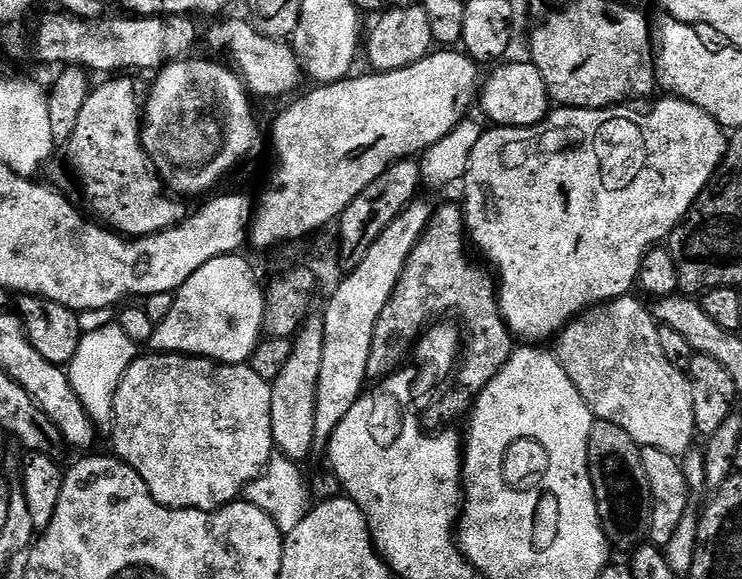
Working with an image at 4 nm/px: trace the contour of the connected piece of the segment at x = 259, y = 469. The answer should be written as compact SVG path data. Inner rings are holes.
M151 354L152 356L137 355L132 365L126 369L117 386L116 397L113 398L112 444L115 455L125 460L131 468L138 470L142 482L150 490L150 494L159 504L167 508L193 508L203 512L213 512L234 500L241 499L244 487L254 482L268 467L269 460L274 455L272 443L272 427L270 426L270 398L272 397L272 385L269 381L258 378L254 370L248 364L221 364L215 360L190 356L187 354Z

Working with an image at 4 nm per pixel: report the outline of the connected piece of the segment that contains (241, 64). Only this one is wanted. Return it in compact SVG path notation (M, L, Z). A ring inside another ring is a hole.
M247 19L224 20L214 25L208 32L208 44L214 51L221 52L225 56L221 57L240 73L241 80L253 97L265 96L268 100L276 100L279 96L291 97L301 91L300 83L306 80L306 69L291 43L269 39Z

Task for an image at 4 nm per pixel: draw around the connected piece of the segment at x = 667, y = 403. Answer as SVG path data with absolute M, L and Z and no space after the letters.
M635 295L619 296L616 300L609 300L606 304L598 304L593 308L589 308L587 312L579 314L575 320L563 329L557 335L555 353L559 358L560 365L566 370L567 376L575 384L575 388L583 396L583 400L590 406L593 417L606 422L614 422L614 426L622 426L622 430L626 430L626 434L630 434L630 438L634 438L634 442L639 444L641 448L657 448L666 454L677 458L683 458L694 448L692 439L697 439L696 423L694 422L694 402L692 401L692 382L681 369L674 366L674 362L670 362L670 358L666 358L666 353L662 350L662 342L658 342L658 334L660 333L660 325L657 324L649 305L643 304L640 300L635 300Z

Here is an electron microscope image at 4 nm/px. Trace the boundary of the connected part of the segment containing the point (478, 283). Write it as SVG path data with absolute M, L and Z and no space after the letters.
M459 203L437 207L432 213L418 246L414 246L414 250L410 250L410 258L406 258L402 278L398 278L398 286L394 286L394 294L390 298L386 310L382 310L382 314L378 314L378 326L374 326L374 342L370 342L369 373L373 377L383 378L392 375L409 359L414 345L423 337L429 325L447 317L444 315L451 308L454 315L464 319L462 328L466 333L466 339L462 344L462 359L454 373L454 383L447 389L449 392L437 404L435 401L431 405L426 416L427 423L429 420L434 426L433 429L436 430L455 425L452 424L455 420L462 419L461 421L463 421L471 413L476 403L476 397L482 394L482 390L486 386L490 386L490 382L494 382L494 378L498 378L502 366L506 366L506 362L512 357L514 351L514 337L500 312L497 281L494 279L493 273L483 263L480 263L481 265L475 264L468 257L468 252L470 253L470 241L464 227L463 207Z

